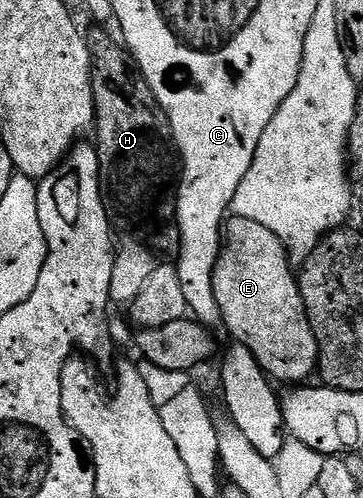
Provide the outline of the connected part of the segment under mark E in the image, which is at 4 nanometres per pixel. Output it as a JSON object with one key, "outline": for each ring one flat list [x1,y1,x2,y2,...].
{"outline":[[232,216,225,225,225,240,219,251,213,275,213,291,217,295,217,307,221,307,222,324,232,333,234,340,252,353,272,382,284,381,291,387,303,383,307,376,316,372,319,364,319,348,309,327,309,315,301,299,301,291,293,266,287,260,287,251,269,227,253,223,253,219]]}

